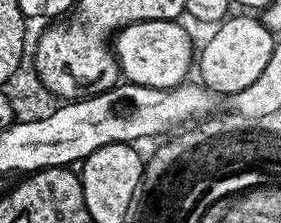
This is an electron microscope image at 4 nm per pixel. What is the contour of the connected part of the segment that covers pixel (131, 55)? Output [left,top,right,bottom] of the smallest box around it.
[114,19,194,88]

